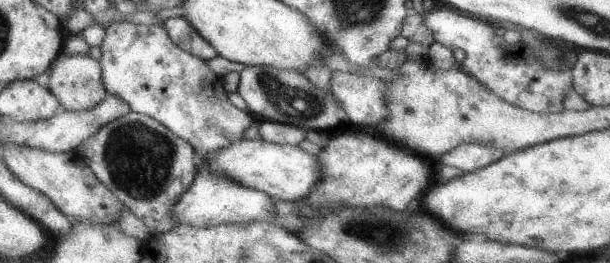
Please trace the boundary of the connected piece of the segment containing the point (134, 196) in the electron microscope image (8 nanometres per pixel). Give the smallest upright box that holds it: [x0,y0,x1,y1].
[76,112,196,231]

